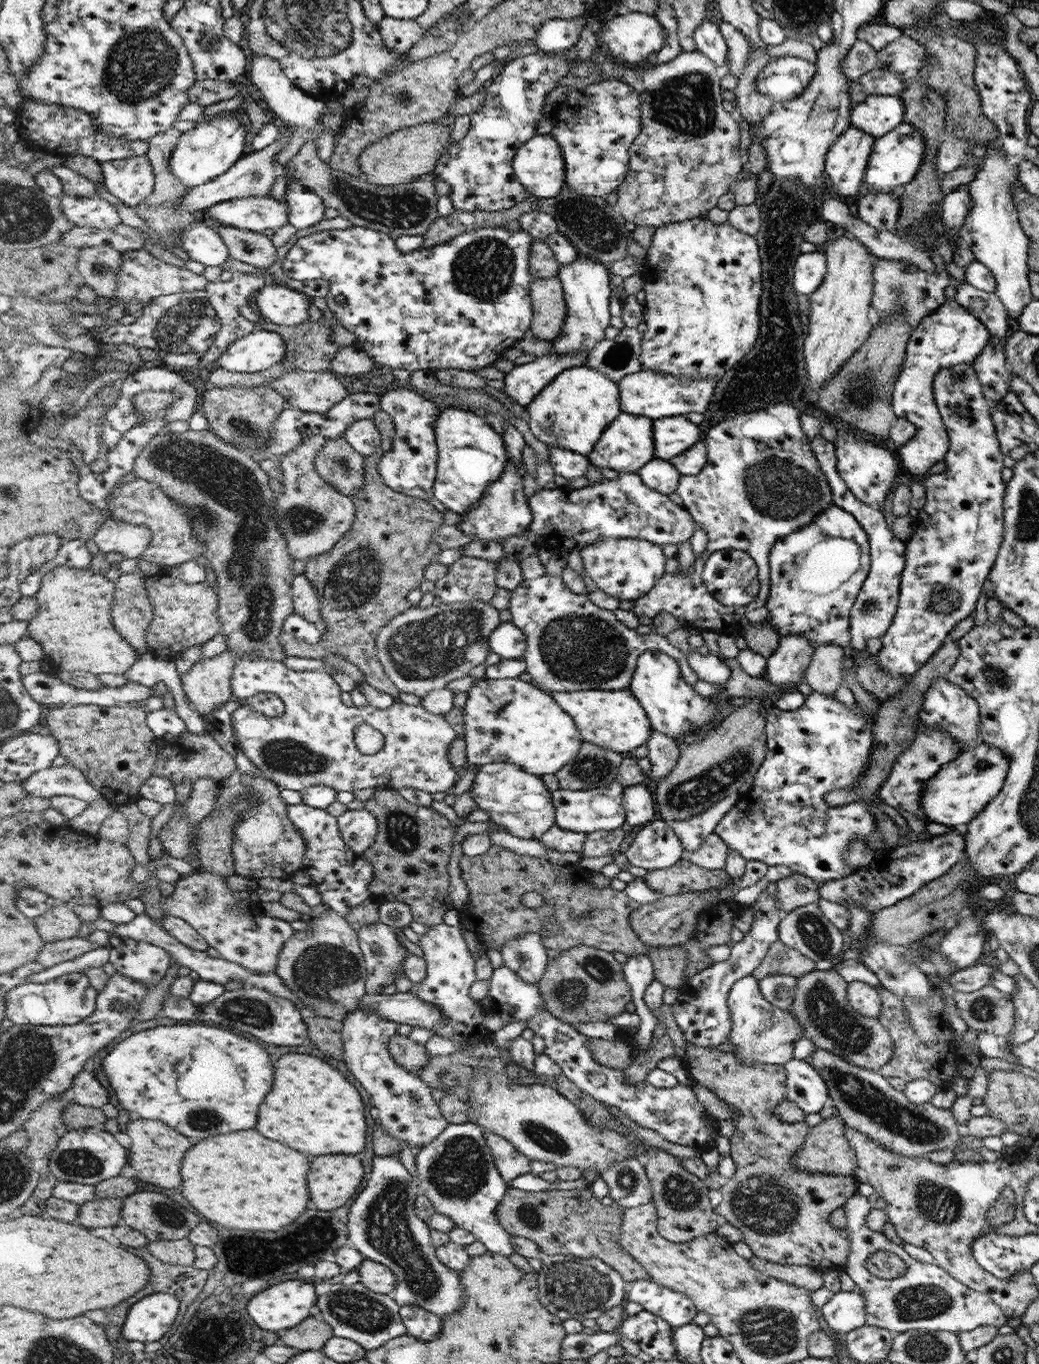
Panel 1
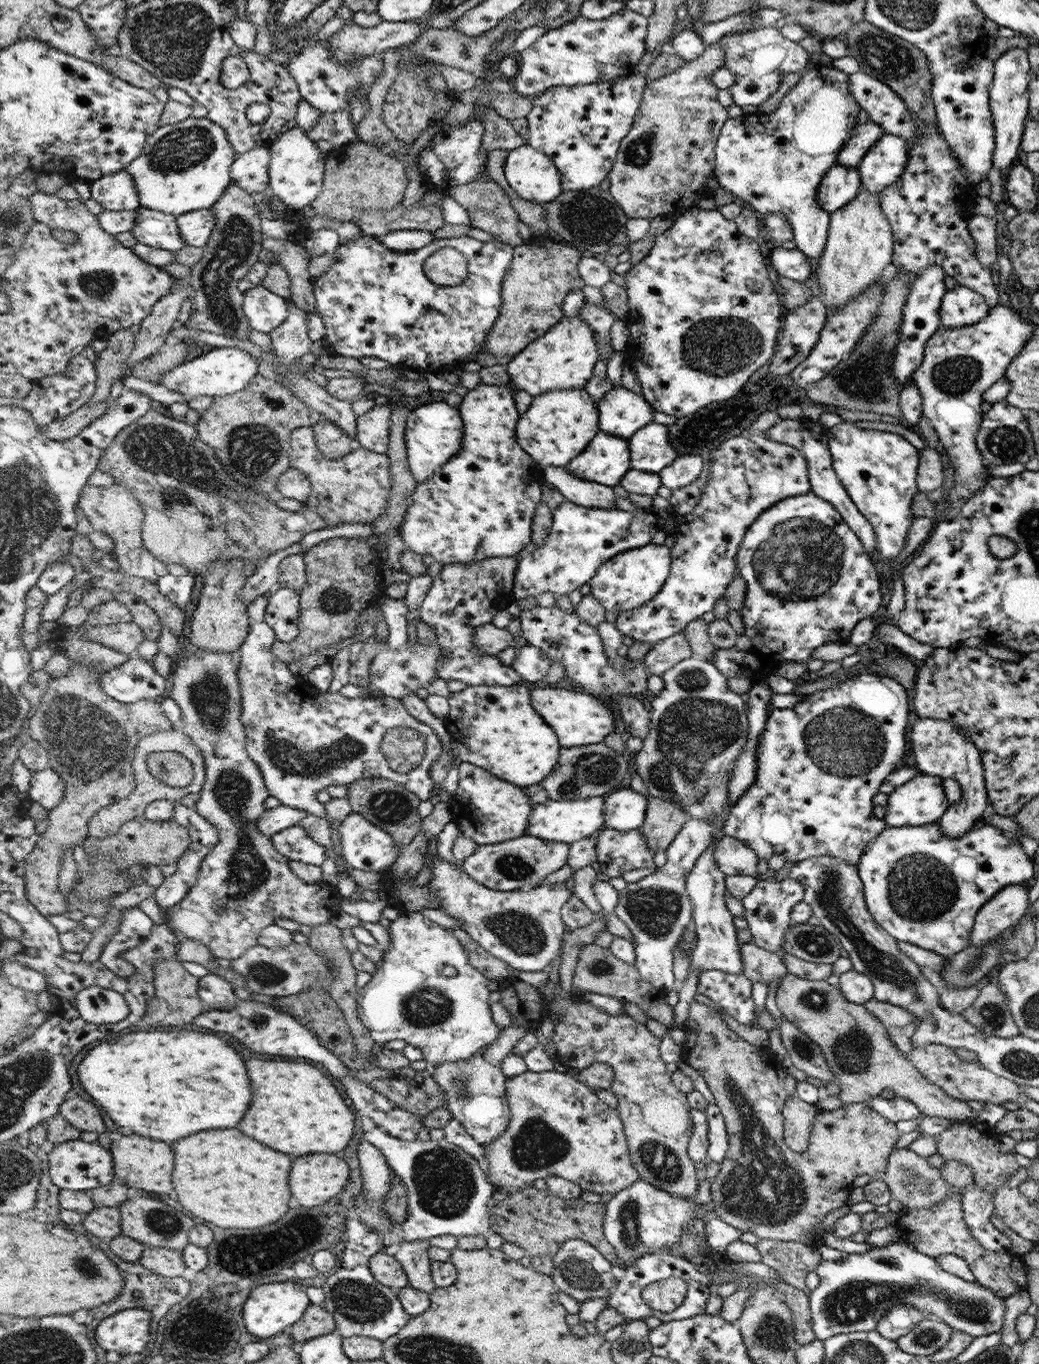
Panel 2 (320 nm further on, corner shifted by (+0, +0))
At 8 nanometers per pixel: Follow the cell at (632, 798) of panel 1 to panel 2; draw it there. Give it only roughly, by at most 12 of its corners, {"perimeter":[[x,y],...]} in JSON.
{"perimeter":[[627,785],[606,797],[604,826],[641,829],[647,798]]}

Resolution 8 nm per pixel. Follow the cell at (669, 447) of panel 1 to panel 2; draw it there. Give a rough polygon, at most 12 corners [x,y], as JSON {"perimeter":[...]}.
{"perimeter":[[652,421],[628,439],[632,469],[660,473],[679,457]]}

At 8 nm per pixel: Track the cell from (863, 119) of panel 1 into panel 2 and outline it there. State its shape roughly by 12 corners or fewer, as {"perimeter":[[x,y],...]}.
{"perimeter":[[871,120],[854,129],[837,164],[859,167],[867,152],[884,136]]}

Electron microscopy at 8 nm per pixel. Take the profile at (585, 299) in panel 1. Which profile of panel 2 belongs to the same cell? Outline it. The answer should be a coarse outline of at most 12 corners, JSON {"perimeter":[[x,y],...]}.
{"perimeter":[[564,316],[513,355],[506,370],[533,397],[585,388],[593,328]]}

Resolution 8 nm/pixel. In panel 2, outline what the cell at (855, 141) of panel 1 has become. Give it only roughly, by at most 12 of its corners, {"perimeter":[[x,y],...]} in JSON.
{"perimeter":[[836,163],[820,185],[820,206],[830,214],[859,196],[859,168]]}

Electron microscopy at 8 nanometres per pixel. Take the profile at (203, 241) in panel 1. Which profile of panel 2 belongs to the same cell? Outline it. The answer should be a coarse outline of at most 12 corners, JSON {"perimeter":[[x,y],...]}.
{"perimeter":[[140,210],[139,243],[178,252],[188,246],[178,217]]}

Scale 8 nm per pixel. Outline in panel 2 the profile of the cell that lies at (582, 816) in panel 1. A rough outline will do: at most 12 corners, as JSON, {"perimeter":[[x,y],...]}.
{"perimeter":[[606,797],[536,804],[526,834],[571,846],[602,830]]}

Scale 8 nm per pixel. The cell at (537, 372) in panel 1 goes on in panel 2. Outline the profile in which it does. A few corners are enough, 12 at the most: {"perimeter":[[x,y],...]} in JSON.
{"perimeter":[[515,384],[457,408],[462,448],[417,482],[405,546],[442,564],[531,542],[541,468]]}

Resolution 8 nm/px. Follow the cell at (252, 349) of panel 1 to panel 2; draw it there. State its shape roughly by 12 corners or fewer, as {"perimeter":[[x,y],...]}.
{"perimeter":[[214,348],[169,372],[161,384],[188,400],[213,401],[258,376],[252,355]]}

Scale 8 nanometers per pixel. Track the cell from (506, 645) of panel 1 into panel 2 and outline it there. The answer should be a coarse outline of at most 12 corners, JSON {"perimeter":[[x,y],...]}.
{"perimeter":[[537,647],[516,648],[511,668],[542,683],[552,662]]}

